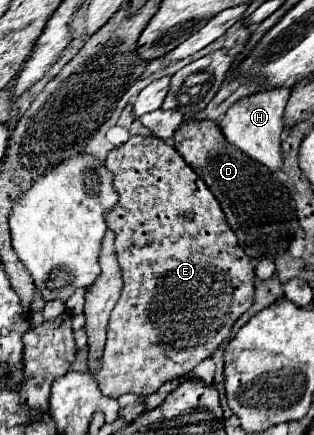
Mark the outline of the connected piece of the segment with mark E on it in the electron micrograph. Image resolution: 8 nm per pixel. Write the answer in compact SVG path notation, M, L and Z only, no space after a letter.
M132 136L126 144L114 148L104 164L112 172L120 194L116 208L110 210L106 220L116 234L123 287L110 316L102 368L94 378L104 396L118 398L126 392L148 396L170 378L192 372L196 364L212 356L230 334L234 322L252 306L256 276L218 200L170 142L154 136Z

